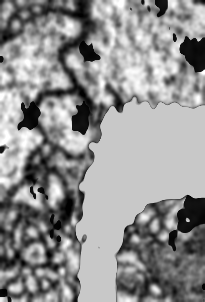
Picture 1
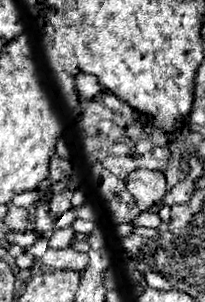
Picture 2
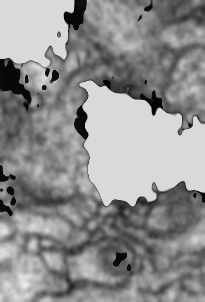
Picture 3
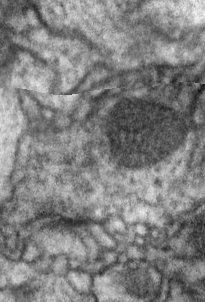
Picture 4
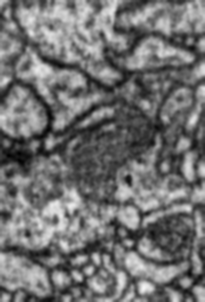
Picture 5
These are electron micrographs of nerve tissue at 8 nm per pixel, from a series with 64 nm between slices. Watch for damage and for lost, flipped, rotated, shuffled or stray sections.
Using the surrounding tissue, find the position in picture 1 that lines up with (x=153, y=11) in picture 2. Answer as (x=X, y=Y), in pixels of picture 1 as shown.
(x=164, y=21)

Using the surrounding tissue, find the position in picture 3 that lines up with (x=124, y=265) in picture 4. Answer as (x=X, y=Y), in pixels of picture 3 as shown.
(x=96, y=244)

